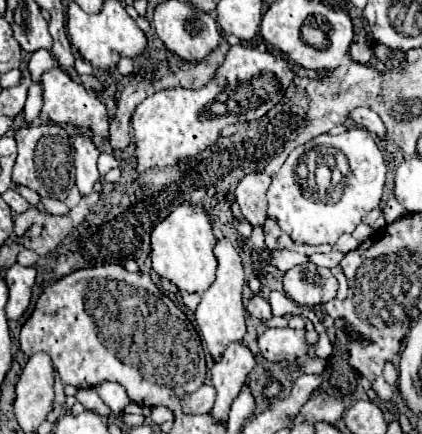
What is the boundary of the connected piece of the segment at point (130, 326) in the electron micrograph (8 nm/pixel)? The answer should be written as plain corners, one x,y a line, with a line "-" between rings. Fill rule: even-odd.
120,264
76,270
50,284
20,330
20,348
28,356
34,352
50,354
64,384
90,388
112,380
126,388
132,402
140,406
168,406
176,412
176,418
182,418
180,398
198,390
206,378
202,342
186,314
158,290
150,274
130,274

